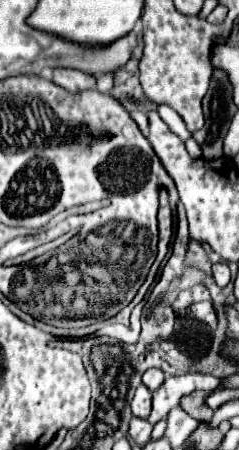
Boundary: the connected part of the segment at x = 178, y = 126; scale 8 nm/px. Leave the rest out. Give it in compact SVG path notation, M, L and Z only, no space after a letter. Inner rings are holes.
M159 106L157 108L157 112L159 112L159 116L165 120L165 124L169 126L169 128L173 128L173 132L181 138L181 140L187 140L191 134L189 134L189 130L185 128L185 122L181 120L181 116L171 108L171 106Z

